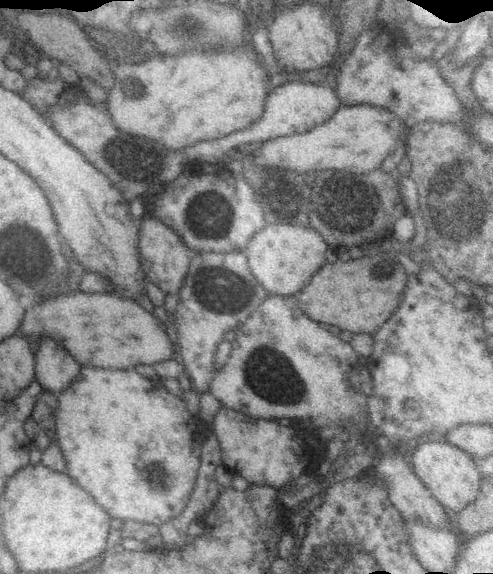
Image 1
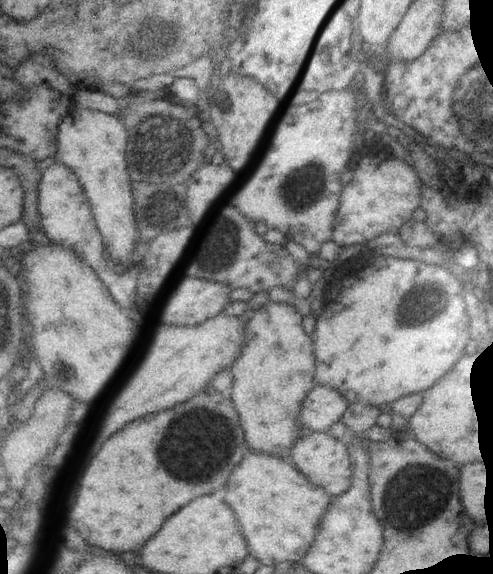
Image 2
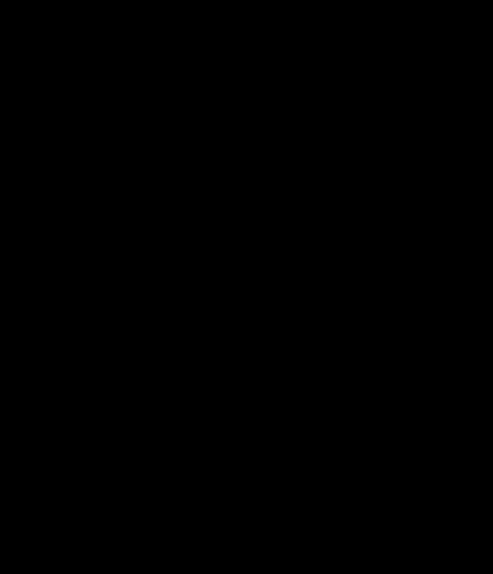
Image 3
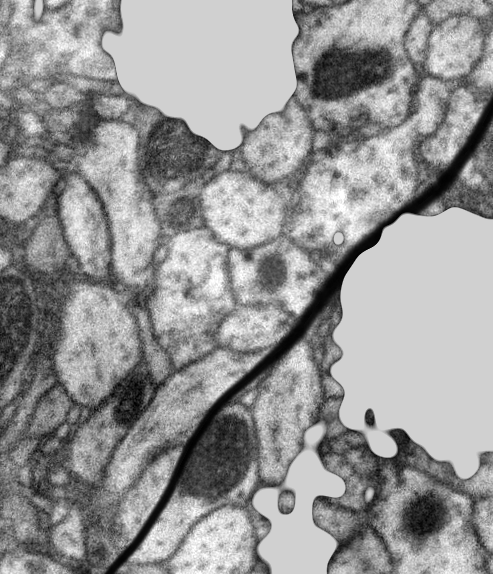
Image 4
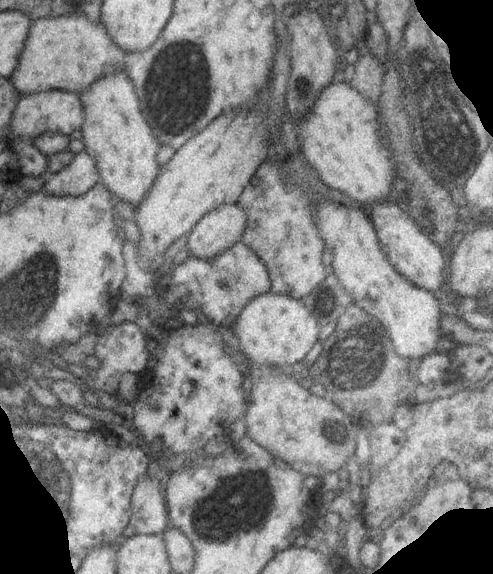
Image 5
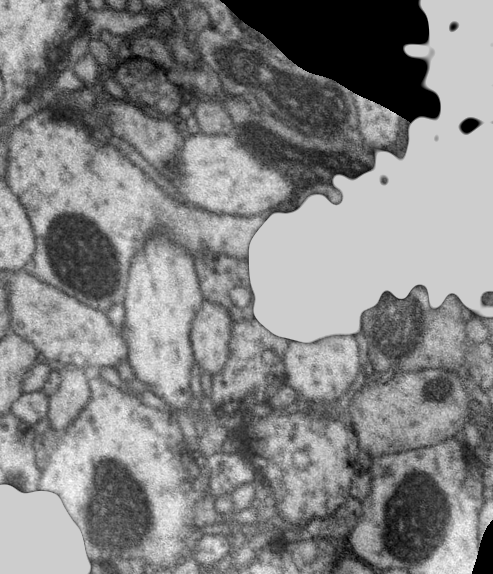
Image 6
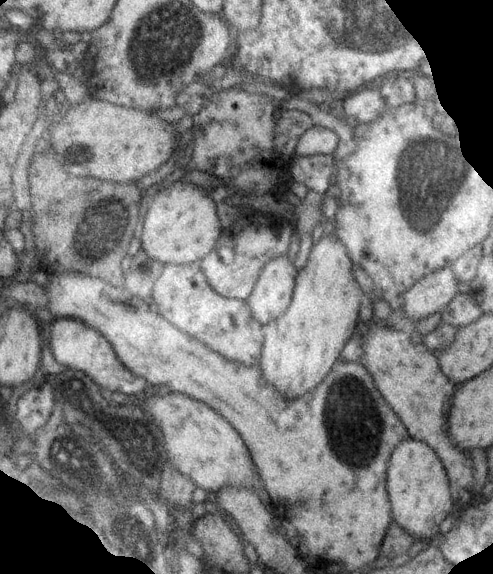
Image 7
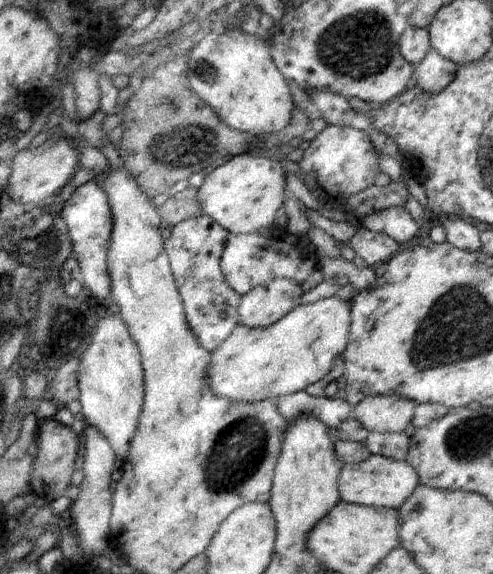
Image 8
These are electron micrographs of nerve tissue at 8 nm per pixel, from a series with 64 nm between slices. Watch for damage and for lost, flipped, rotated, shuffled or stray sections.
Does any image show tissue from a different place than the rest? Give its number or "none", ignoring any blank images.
none

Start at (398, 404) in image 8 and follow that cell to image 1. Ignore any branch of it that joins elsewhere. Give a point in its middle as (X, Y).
(55, 372)

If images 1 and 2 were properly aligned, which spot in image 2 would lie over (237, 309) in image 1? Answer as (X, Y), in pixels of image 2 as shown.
(232, 229)

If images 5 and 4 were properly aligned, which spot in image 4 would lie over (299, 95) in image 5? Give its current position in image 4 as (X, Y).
(129, 415)

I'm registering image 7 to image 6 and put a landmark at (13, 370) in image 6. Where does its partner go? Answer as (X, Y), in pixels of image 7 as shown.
(463, 352)

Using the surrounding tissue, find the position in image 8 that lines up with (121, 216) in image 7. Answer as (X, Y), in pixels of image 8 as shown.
(201, 150)

